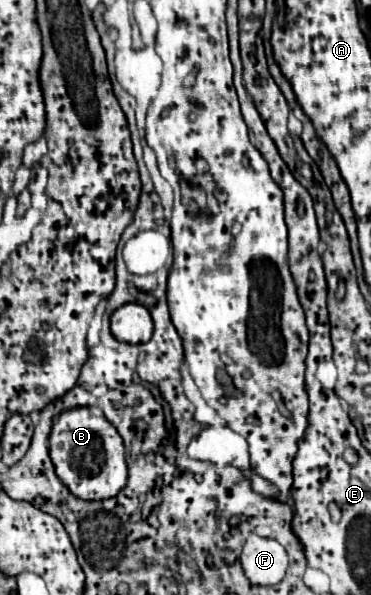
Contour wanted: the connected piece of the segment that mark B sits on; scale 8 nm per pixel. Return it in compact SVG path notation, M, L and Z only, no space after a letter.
M89 409L63 411L49 437L49 453L57 477L63 485L83 501L103 501L115 497L127 483L127 465L123 439L105 417L93 417Z

